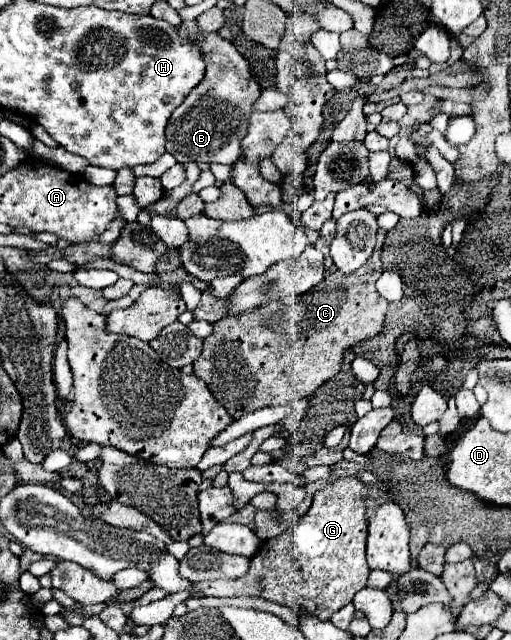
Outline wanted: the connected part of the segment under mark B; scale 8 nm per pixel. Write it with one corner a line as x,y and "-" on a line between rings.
181,21
177,33
183,39
197,43
207,65
203,81
193,87
185,101
173,111
167,123
167,151
179,163
223,163
233,165
241,157
239,141
243,139
251,115
251,105
259,97
261,87
249,73
247,59
219,33
203,35
197,21

